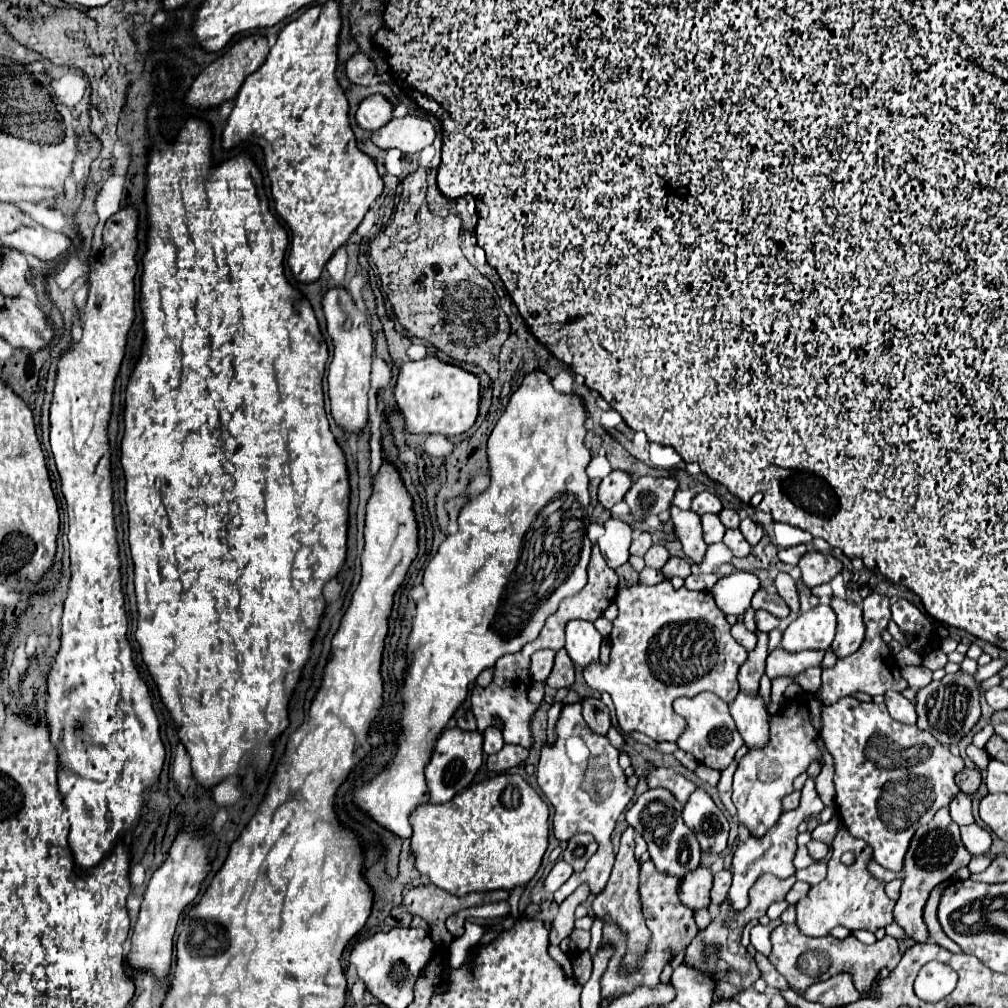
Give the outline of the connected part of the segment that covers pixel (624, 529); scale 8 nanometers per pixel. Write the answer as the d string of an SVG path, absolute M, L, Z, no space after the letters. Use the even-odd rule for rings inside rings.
M608 519L604 523L606 533L598 539L600 553L612 569L618 569L628 561L628 549L632 543L632 527L618 519Z

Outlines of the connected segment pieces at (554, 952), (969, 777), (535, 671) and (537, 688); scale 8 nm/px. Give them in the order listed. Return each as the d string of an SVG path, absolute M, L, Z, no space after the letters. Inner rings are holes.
M550 945L550 947L548 947L548 955L552 955L552 959L554 959L556 963L560 963L568 975L572 975L572 965L570 965L570 955L568 955L568 953L562 953L560 947L552 947L552 945Z
M962 769L962 773L958 775L958 787L964 793L974 793L980 787L980 771L978 769Z
M542 649L532 655L532 659L530 659L532 681L546 681L546 677L552 671L552 659L554 659L554 651L550 651L550 649Z
M534 682L528 690L528 700L532 703L539 704L545 695L545 682Z

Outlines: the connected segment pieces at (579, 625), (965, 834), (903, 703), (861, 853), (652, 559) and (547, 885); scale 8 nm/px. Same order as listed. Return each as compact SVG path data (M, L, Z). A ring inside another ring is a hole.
M570 621L566 627L566 645L564 649L568 651L568 657L580 665L588 667L590 663L600 661L600 645L602 645L602 635L594 629L590 621Z
M976 823L960 827L960 835L962 835L962 843L970 851L970 855L984 855L992 845L990 833Z
M888 691L884 693L886 697L886 709L892 715L892 719L906 723L906 725L914 725L916 723L916 711L912 701L908 701L902 693L898 691Z
M842 825L840 831L834 839L832 845L832 859L828 861L828 875L824 881L820 881L818 885L810 887L808 895L804 899L800 899L796 903L796 925L800 927L800 933L810 935L810 937L824 937L828 935L834 927L846 927L850 931L856 929L866 929L870 933L874 933L880 927L886 927L888 923L894 921L892 917L892 909L894 909L894 901L884 893L884 883L874 879L866 865L872 859L872 849L852 837ZM852 851L856 855L852 865L844 865L840 861L842 853Z
M652 545L646 555L644 555L644 561L646 561L646 567L652 567L652 569L660 569L666 561L668 561L668 551L664 545Z
M558 859L558 861L554 863L554 867L552 867L552 871L548 873L548 877L544 879L544 889L546 889L546 891L556 891L572 873L574 873L572 867L570 867L566 861Z

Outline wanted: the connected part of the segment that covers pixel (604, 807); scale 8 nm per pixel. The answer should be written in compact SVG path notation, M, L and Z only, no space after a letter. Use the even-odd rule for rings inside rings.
M570 703L562 707L554 731L556 731L556 741L542 745L542 757L538 763L538 785L556 809L554 835L560 841L566 841L568 837L574 837L578 833L590 833L598 843L598 851L590 857L586 869L582 873L574 873L554 893L556 903L562 903L582 881L590 885L592 895L604 889L614 863L614 849L610 843L610 835L616 827L618 815L632 801L634 789L628 787L624 769L618 765L620 751L614 749L606 737L596 735L588 729L588 725L582 719L580 703Z

